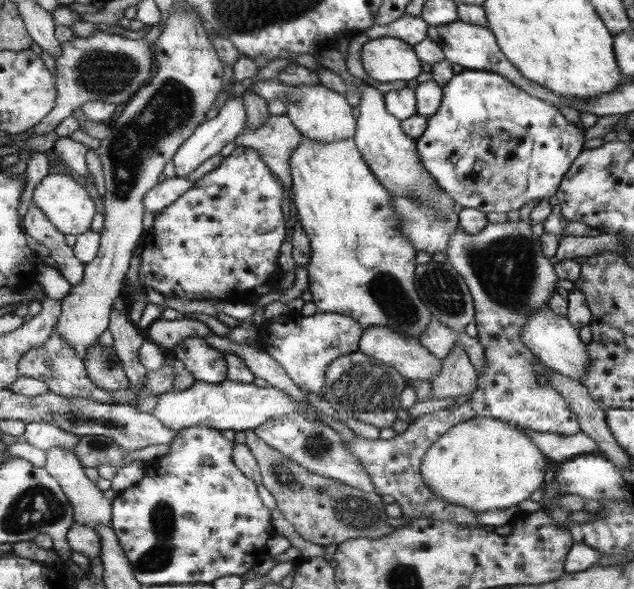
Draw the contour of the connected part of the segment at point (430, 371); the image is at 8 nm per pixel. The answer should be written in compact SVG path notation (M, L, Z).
M386 326L364 328L363 339L360 341L360 352L391 365L405 380L427 380L429 382L442 372L443 361L424 348L419 340L399 334Z

